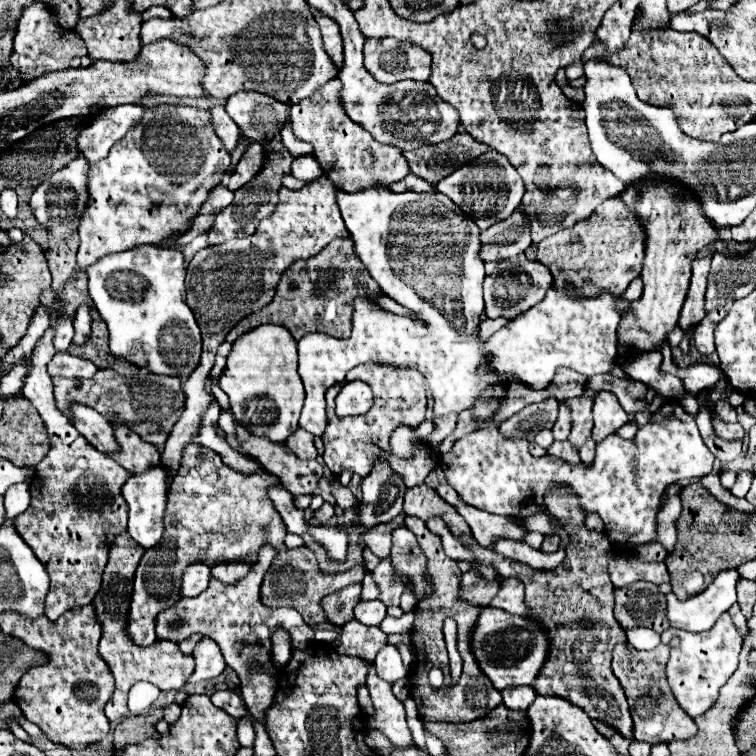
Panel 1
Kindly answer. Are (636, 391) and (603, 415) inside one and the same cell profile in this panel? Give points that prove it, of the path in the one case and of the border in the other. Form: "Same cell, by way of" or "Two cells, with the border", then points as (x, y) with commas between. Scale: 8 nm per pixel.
Two cells, with the border (593, 396), (596, 392), (612, 392), (612, 394), (616, 395), (616, 398), (618, 398), (620, 404), (624, 407), (624, 410), (629, 415)

